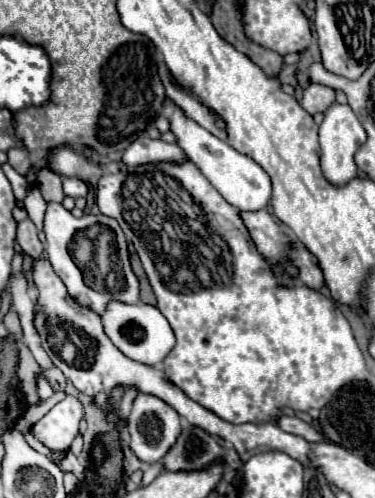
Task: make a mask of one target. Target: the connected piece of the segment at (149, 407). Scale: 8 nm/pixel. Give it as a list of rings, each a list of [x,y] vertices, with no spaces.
[[[143,392],[135,396],[133,410],[129,416],[129,434],[131,434],[131,450],[141,462],[153,464],[161,460],[167,454],[167,450],[175,444],[179,432],[181,432],[181,416],[169,404],[165,404],[157,396],[143,394]]]

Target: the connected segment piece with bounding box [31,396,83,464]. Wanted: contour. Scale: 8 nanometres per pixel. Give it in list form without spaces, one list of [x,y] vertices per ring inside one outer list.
[[[67,396],[65,400],[55,404],[39,422],[31,426],[31,434],[51,450],[51,462],[59,464],[65,450],[69,450],[73,438],[79,434],[81,418],[81,402],[73,396]]]

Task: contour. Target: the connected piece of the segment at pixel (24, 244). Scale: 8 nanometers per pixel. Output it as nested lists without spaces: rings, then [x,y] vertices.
[[[23,220],[17,226],[17,242],[23,248],[23,252],[31,258],[43,256],[43,244],[37,240],[37,228],[31,220]]]

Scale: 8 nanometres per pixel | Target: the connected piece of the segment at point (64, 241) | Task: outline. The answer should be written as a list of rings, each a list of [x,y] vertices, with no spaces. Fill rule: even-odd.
[[[49,204],[45,212],[45,234],[47,234],[47,258],[55,274],[63,280],[69,296],[101,314],[109,300],[121,300],[127,304],[139,302],[139,282],[131,270],[129,260],[117,260],[119,254],[127,252],[127,240],[119,224],[103,214],[87,214],[75,218],[61,204]]]

